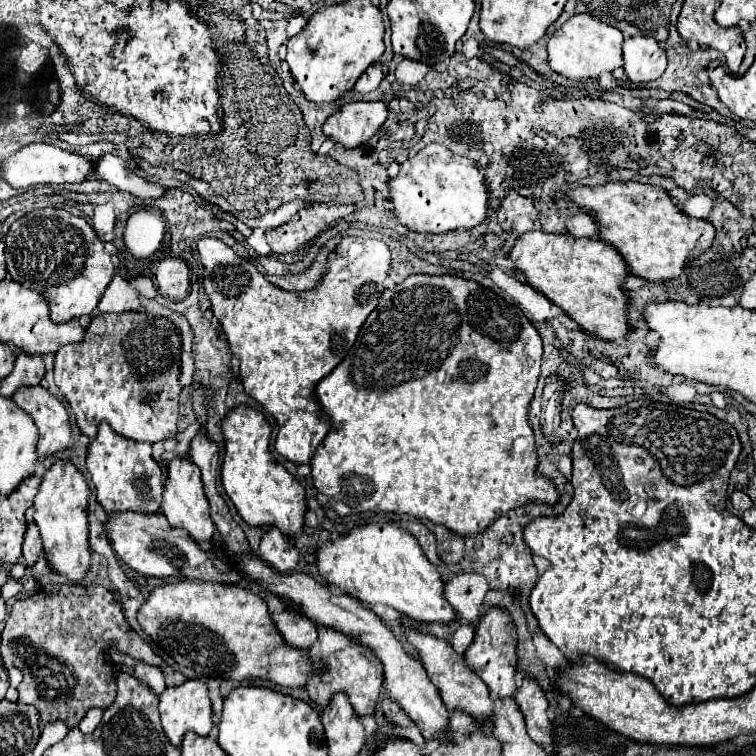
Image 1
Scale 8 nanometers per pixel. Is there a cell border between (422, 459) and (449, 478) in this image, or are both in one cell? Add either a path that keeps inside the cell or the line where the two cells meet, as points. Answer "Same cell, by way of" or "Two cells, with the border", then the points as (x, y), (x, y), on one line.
Same cell, by way of (431, 448)

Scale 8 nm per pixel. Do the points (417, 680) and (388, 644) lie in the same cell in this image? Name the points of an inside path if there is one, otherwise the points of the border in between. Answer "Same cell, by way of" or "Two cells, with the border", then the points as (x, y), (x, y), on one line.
Same cell, by way of (408, 664)

